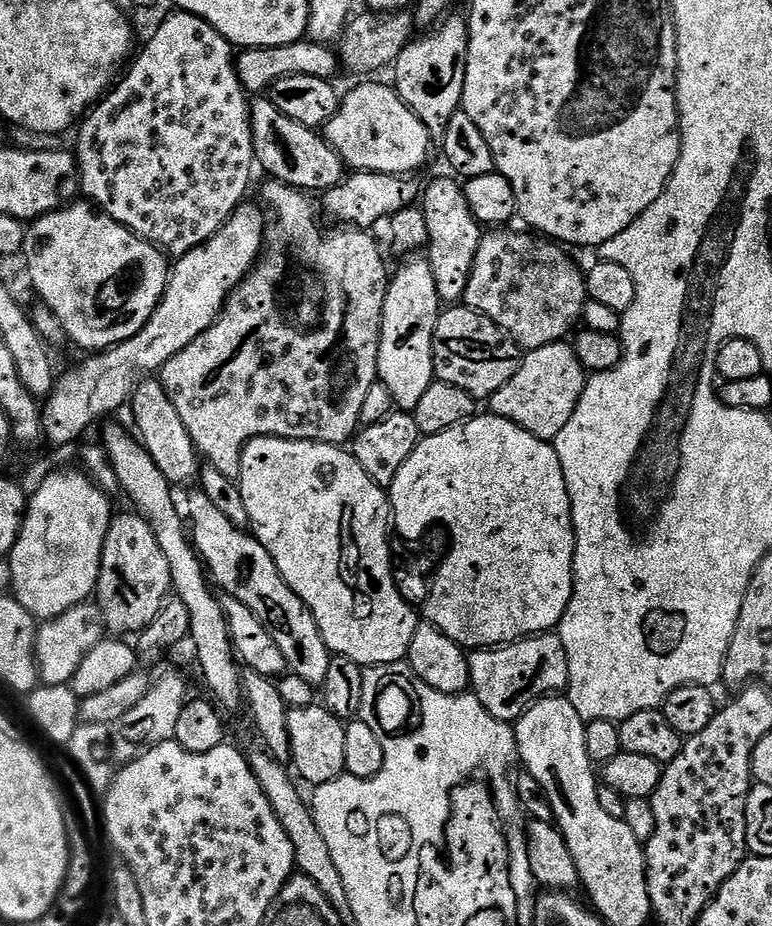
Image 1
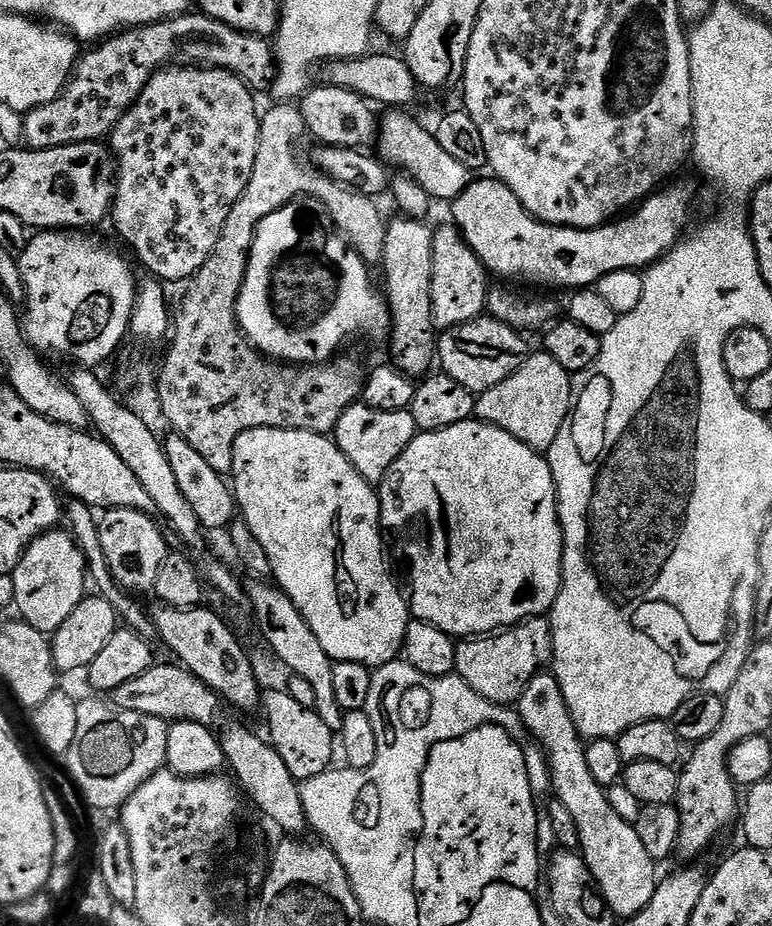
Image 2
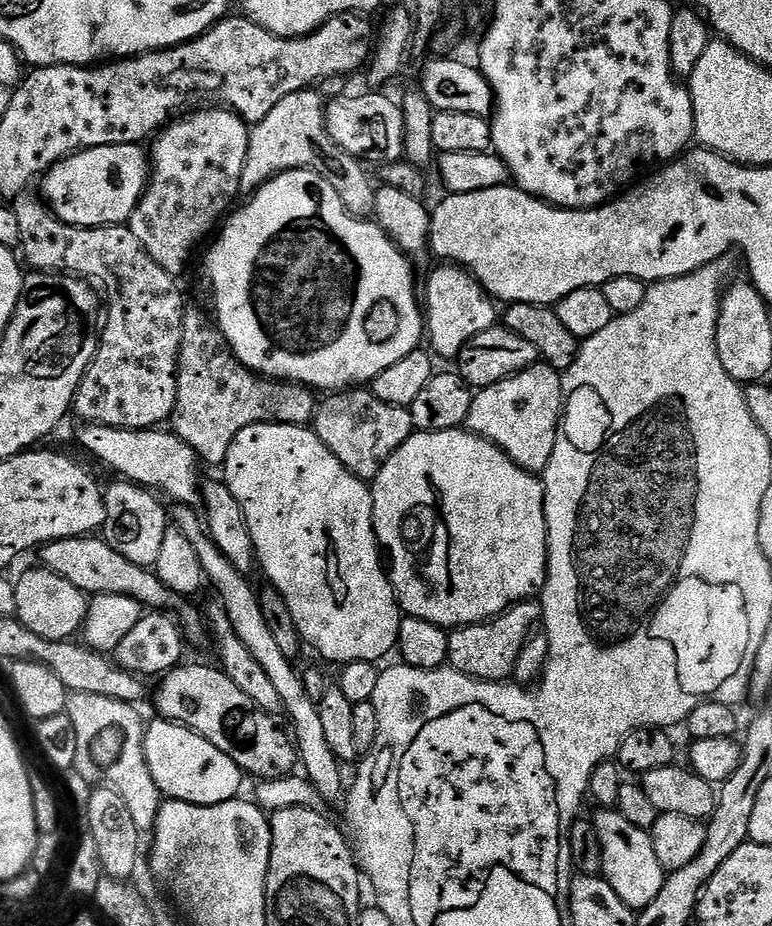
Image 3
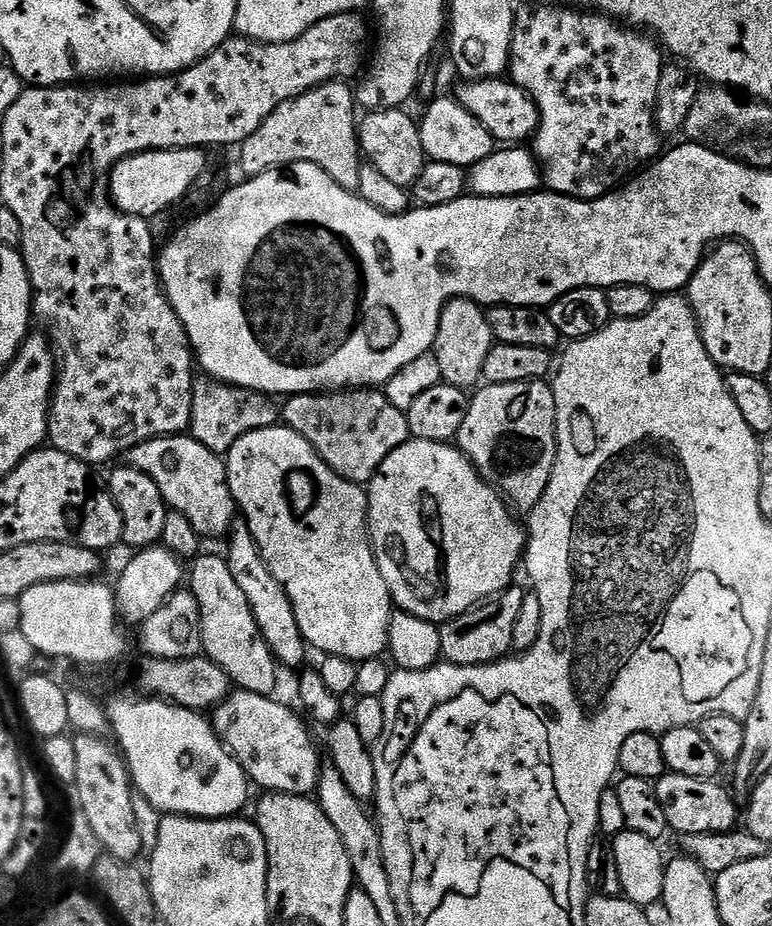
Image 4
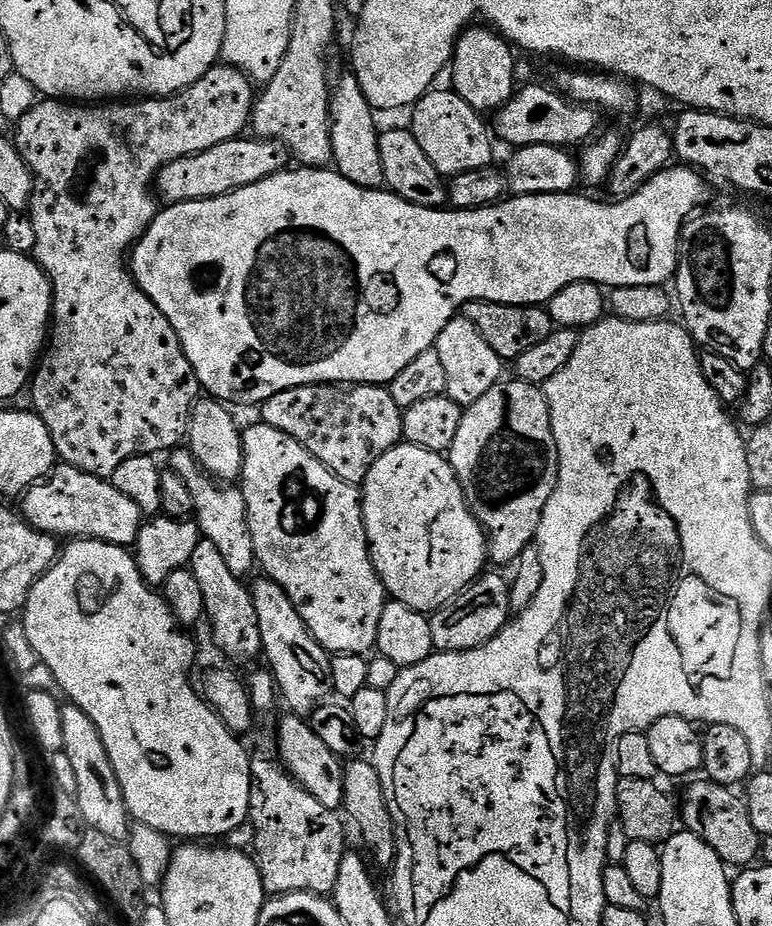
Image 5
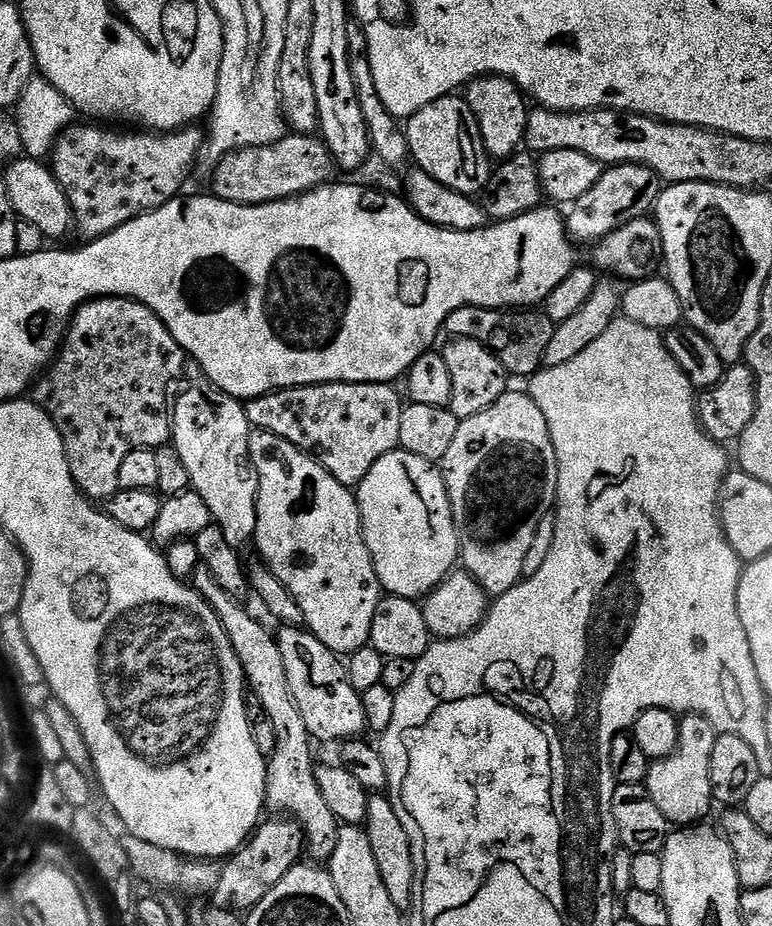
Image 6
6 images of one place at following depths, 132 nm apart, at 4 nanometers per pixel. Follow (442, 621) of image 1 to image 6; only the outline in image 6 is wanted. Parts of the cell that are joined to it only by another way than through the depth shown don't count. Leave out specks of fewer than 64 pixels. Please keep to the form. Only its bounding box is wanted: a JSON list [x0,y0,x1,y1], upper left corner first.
[355,450,460,601]

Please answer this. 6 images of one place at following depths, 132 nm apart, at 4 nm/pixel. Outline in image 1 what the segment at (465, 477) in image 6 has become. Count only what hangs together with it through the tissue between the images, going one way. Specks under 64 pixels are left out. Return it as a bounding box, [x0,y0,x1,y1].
[490,343,586,441]

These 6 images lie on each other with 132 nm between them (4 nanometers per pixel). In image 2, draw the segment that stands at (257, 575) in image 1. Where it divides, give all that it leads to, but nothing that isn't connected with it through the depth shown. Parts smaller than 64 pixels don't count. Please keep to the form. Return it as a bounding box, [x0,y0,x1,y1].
[247,582,345,734]

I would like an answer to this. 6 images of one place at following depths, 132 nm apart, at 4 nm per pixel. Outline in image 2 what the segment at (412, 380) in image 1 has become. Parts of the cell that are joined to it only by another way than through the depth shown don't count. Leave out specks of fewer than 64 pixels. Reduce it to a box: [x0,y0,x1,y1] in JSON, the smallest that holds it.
[383,215,438,378]

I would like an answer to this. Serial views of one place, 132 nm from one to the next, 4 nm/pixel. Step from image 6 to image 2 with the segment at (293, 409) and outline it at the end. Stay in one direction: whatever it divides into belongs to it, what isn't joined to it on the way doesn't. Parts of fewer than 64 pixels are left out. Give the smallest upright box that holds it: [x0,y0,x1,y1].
[334,402,418,486]

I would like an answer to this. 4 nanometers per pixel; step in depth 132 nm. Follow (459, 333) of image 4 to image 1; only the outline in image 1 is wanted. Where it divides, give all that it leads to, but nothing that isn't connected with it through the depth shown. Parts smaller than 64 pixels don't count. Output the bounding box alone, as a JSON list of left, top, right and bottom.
[420,178,482,306]

